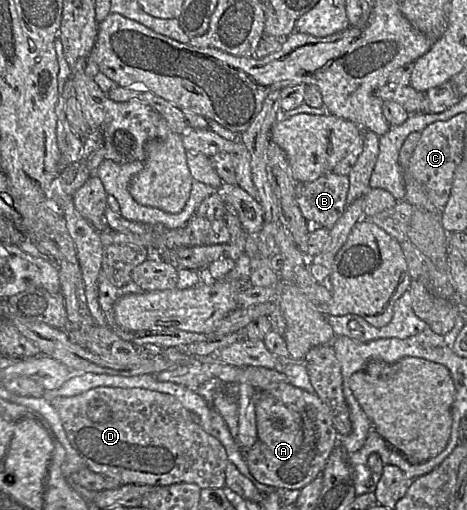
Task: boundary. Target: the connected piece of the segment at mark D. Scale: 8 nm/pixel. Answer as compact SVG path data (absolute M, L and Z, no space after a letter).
M102 386L76 396L55 397L49 402L60 416L69 443L95 473L124 485L191 483L201 489L225 487L225 470L230 463L225 447L194 422L190 412L171 395L143 388Z

